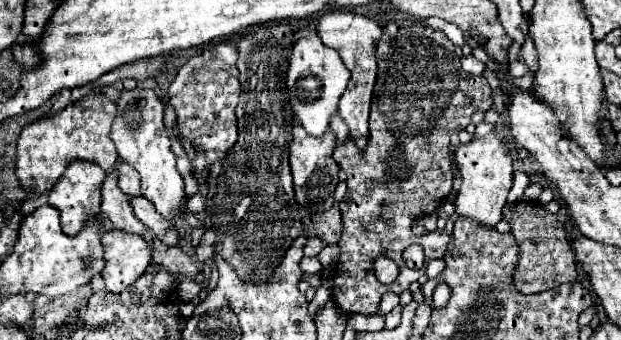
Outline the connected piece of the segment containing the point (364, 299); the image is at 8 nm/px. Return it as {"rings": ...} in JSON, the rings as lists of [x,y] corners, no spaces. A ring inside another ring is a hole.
{"rings":[[[406,18],[400,22],[390,22],[384,26],[384,34],[376,48],[378,60],[378,78],[372,96],[372,112],[370,112],[370,140],[364,150],[358,150],[354,142],[346,140],[344,146],[334,150],[334,160],[338,162],[340,170],[346,172],[348,192],[338,202],[342,212],[342,238],[338,242],[340,258],[334,264],[334,278],[332,278],[332,298],[342,312],[354,314],[374,314],[382,294],[394,292],[400,294],[408,290],[412,282],[416,282],[426,268],[410,270],[404,260],[402,252],[410,244],[420,244],[426,250],[426,258],[442,258],[442,240],[448,246],[450,236],[446,234],[424,234],[414,236],[412,224],[418,216],[426,216],[434,212],[450,194],[452,190],[452,162],[450,162],[450,140],[454,134],[460,134],[462,128],[470,124],[474,112],[486,112],[492,108],[490,86],[484,76],[466,74],[460,66],[462,50],[454,46],[442,30],[432,30],[422,26],[418,20]],[[378,256],[386,256],[400,266],[400,274],[392,284],[378,282],[374,274],[374,260]]]}

